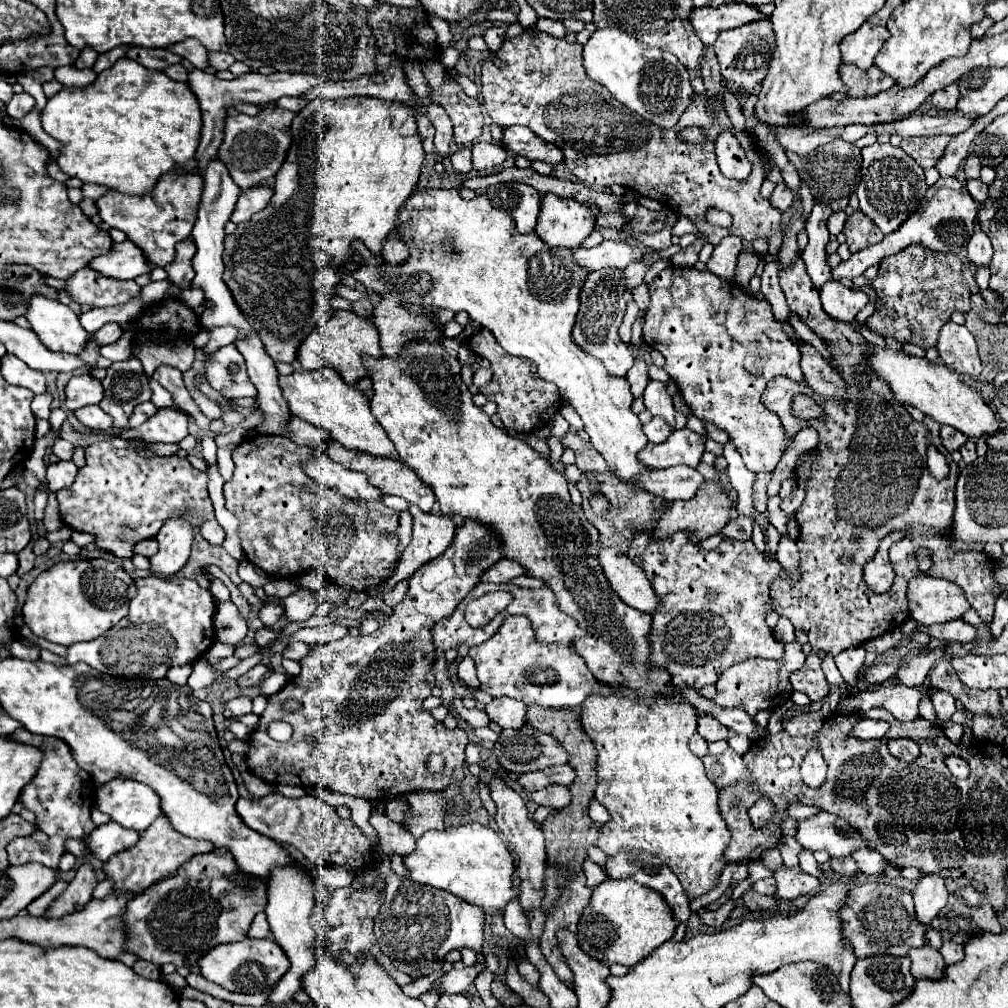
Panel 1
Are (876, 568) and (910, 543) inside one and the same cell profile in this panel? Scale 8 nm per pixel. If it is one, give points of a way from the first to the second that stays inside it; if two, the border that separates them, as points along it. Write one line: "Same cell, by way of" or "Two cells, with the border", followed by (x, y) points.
Two cells, with the border (894, 580), (895, 572), (889, 559), (889, 551), (891, 550), (891, 545), (905, 539), (908, 536), (908, 532), (893, 532)

